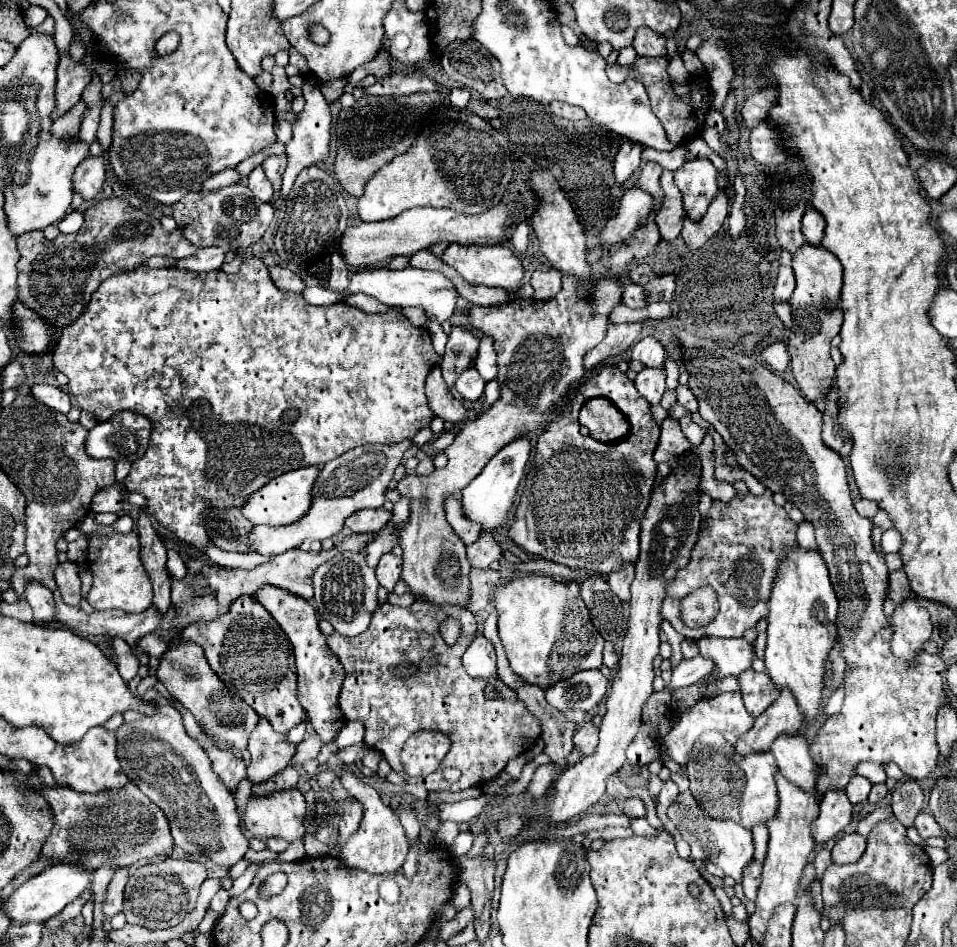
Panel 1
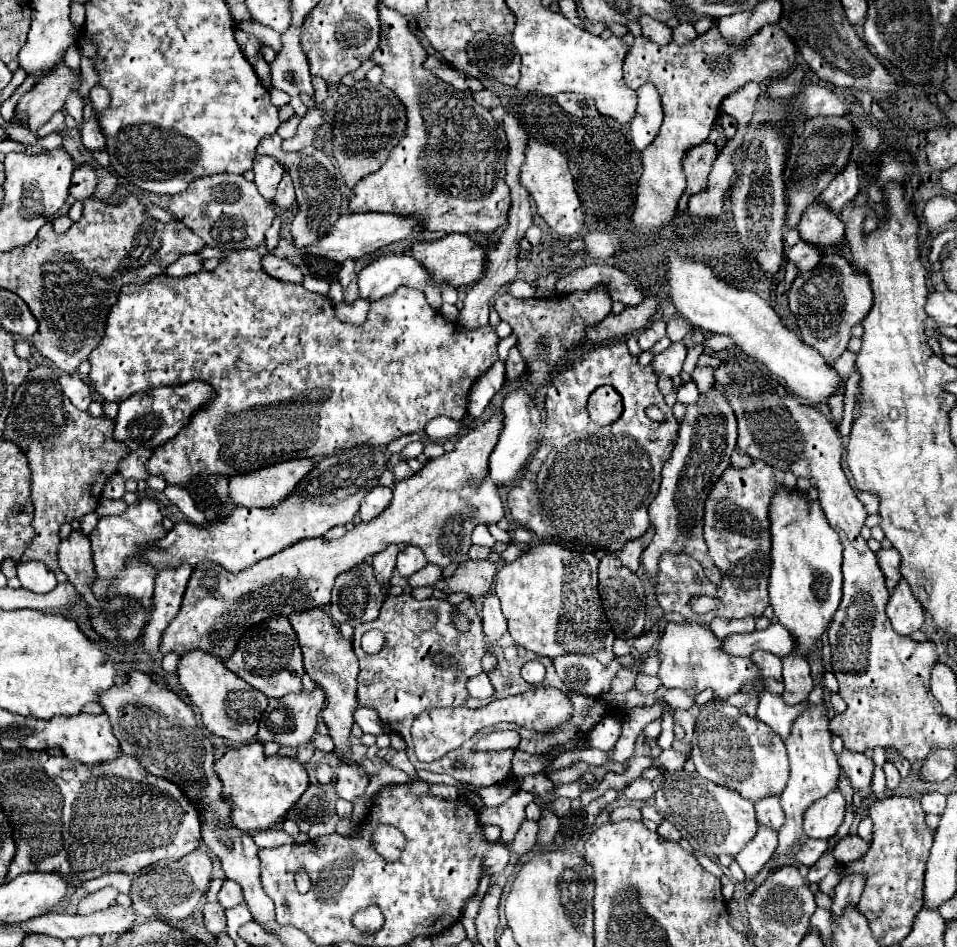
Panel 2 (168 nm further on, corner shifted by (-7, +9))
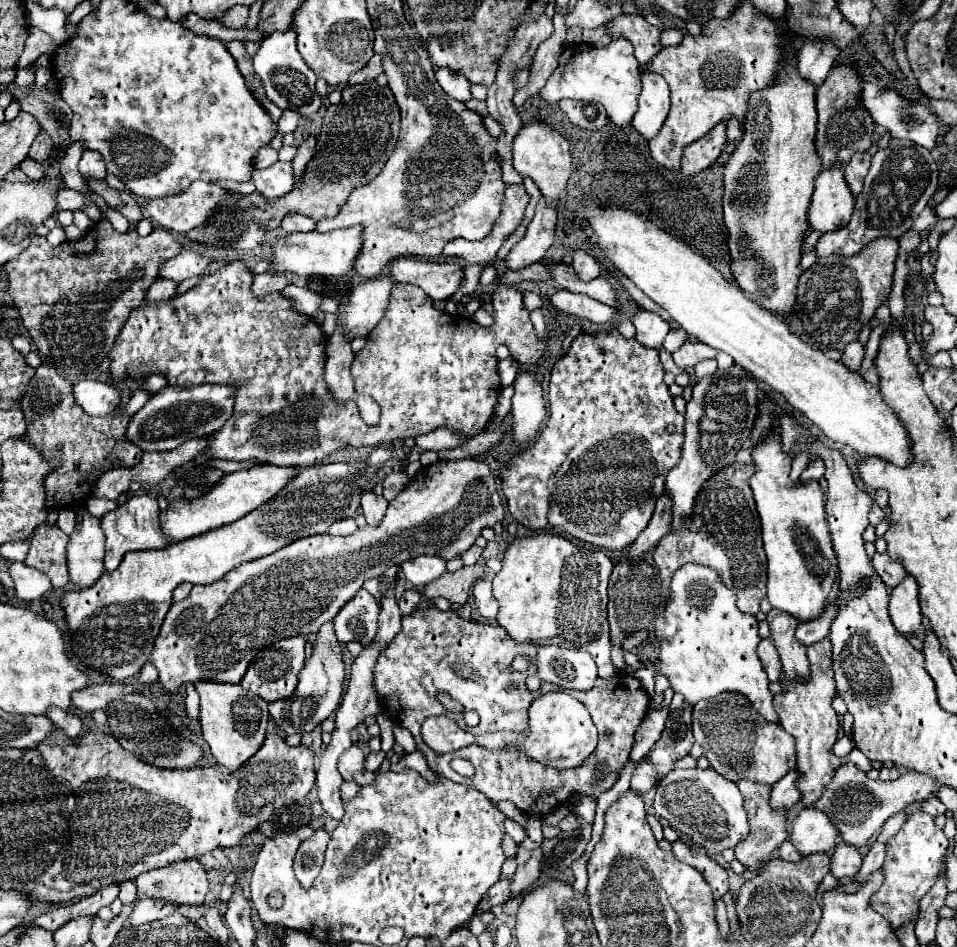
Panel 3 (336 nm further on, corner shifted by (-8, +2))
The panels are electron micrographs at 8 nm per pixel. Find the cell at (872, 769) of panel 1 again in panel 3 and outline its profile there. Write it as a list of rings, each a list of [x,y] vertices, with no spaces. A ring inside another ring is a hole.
[[[844,763],[834,771],[832,783],[824,787],[824,795],[816,801],[814,807],[824,811],[828,819],[832,819],[844,843],[862,847],[880,831],[880,827],[886,823],[888,817],[892,817],[898,811],[904,811],[914,801],[924,801],[938,787],[940,785],[936,779],[916,771],[908,771],[906,775],[900,775],[896,781],[880,781],[880,779],[874,781],[854,763]]]

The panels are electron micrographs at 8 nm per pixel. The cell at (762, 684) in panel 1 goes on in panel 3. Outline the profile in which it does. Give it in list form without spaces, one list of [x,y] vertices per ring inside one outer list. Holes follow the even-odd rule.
[[[762,639],[758,643],[758,657],[762,661],[762,667],[764,667],[766,675],[768,675],[768,681],[776,683],[780,679],[782,663],[780,663],[780,657],[778,657],[778,651],[776,651],[772,639]]]

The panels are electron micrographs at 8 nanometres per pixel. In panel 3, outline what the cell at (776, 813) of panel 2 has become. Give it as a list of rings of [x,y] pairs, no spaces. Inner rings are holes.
[[[796,769],[788,771],[788,775],[784,775],[784,779],[780,779],[780,783],[776,783],[776,787],[772,787],[772,797],[770,797],[770,805],[772,807],[790,807],[800,799],[800,791],[796,791]]]

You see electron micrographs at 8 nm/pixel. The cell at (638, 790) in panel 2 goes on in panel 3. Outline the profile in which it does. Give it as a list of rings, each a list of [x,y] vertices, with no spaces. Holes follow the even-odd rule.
[[[642,759],[634,769],[632,789],[640,793],[648,793],[654,785],[656,785],[656,769],[646,759]]]

